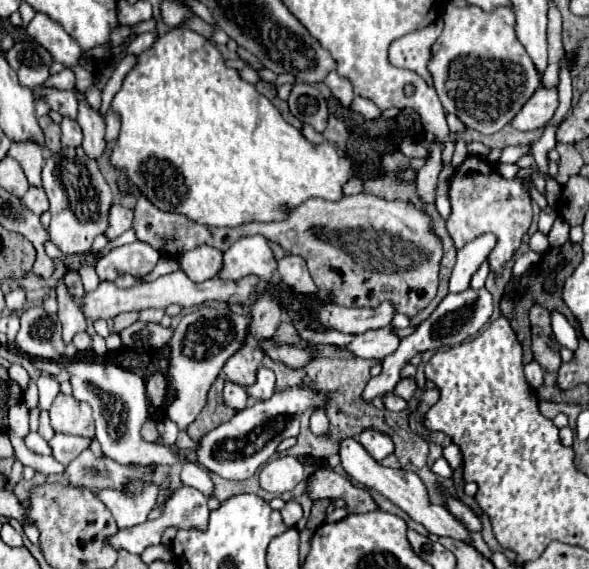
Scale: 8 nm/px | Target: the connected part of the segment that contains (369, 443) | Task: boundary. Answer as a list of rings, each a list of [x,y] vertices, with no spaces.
[[[366,428],[362,430],[362,434],[358,436],[358,442],[370,452],[370,456],[374,460],[382,460],[386,456],[390,456],[394,452],[394,442],[388,434],[376,430],[376,428]]]

